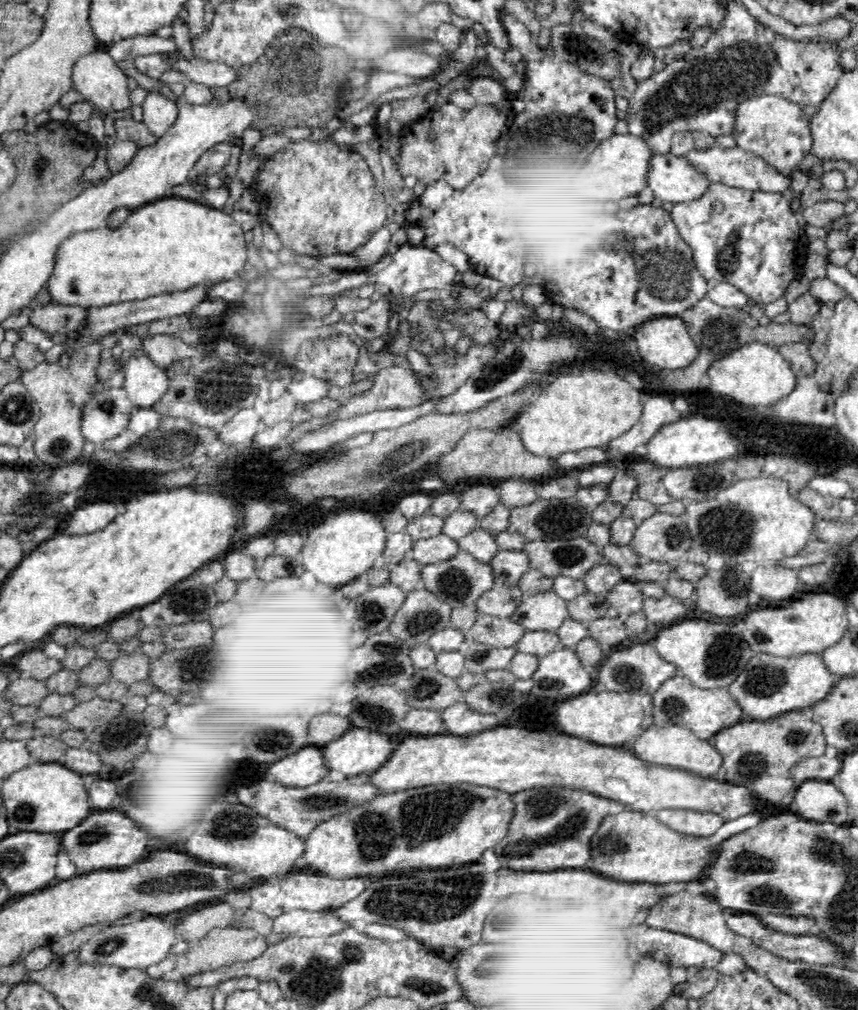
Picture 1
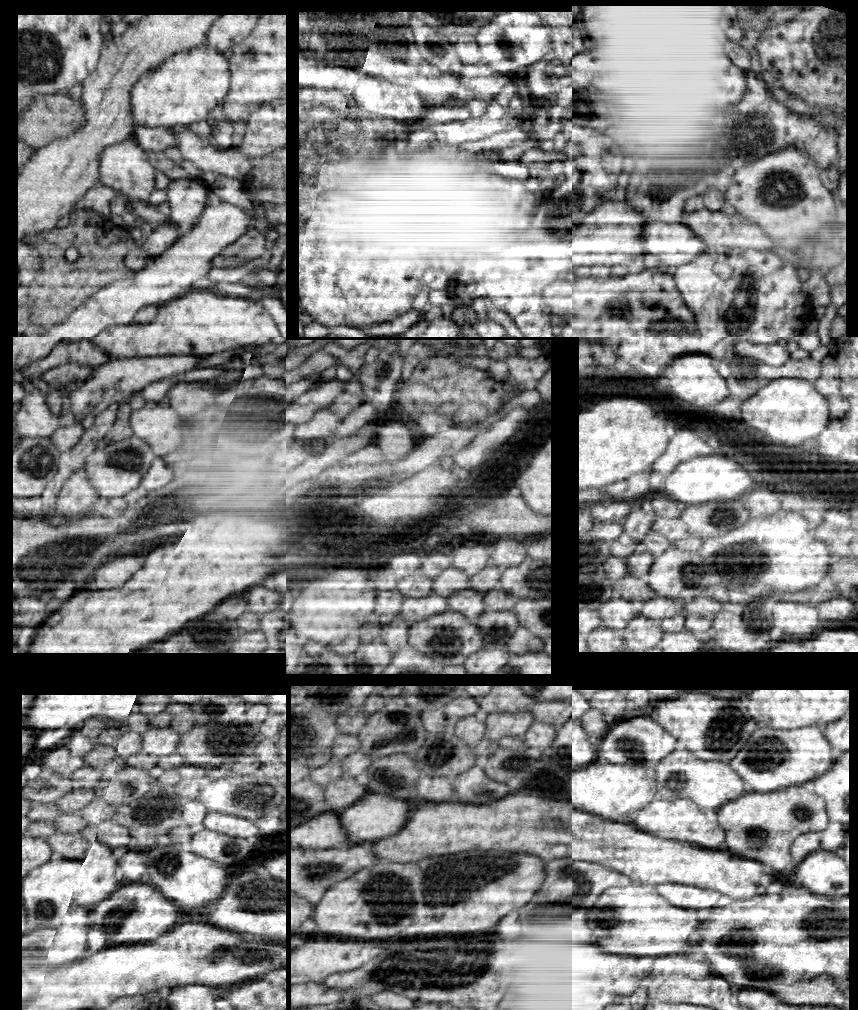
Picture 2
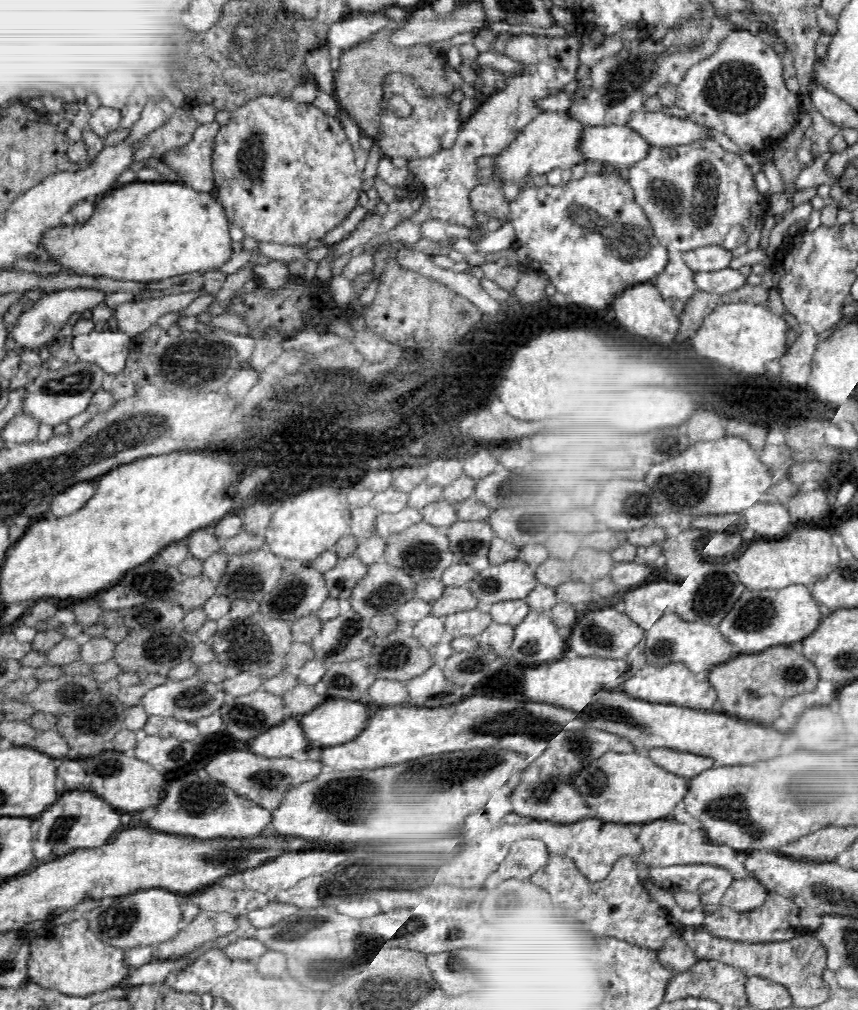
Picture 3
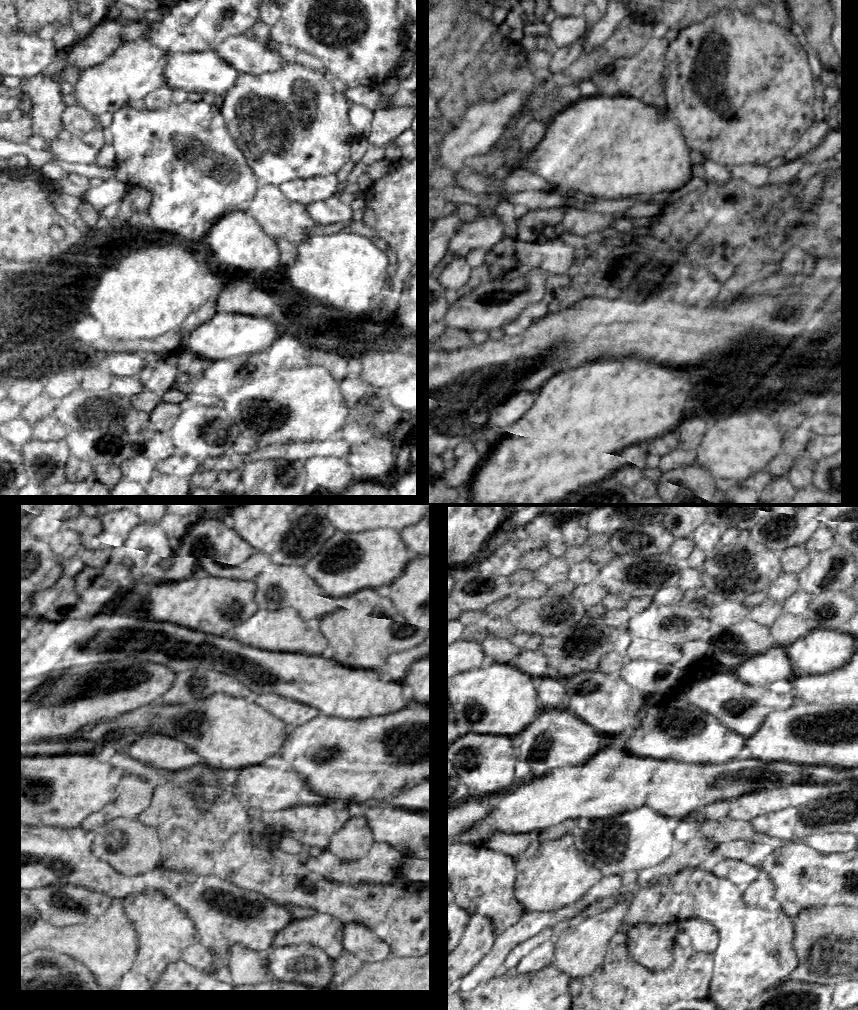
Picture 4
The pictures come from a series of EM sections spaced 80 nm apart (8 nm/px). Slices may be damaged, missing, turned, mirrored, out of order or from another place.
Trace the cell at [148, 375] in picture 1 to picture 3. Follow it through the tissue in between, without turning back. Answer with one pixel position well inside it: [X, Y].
[109, 350]

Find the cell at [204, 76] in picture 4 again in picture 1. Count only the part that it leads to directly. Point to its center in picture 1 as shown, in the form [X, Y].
[670, 178]

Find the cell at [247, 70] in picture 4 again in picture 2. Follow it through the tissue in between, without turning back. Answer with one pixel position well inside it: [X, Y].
[715, 229]

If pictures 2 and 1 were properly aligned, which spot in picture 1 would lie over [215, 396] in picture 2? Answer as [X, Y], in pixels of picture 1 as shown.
[191, 337]

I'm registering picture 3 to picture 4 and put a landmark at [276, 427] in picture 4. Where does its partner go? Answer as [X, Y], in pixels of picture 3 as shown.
[690, 496]

